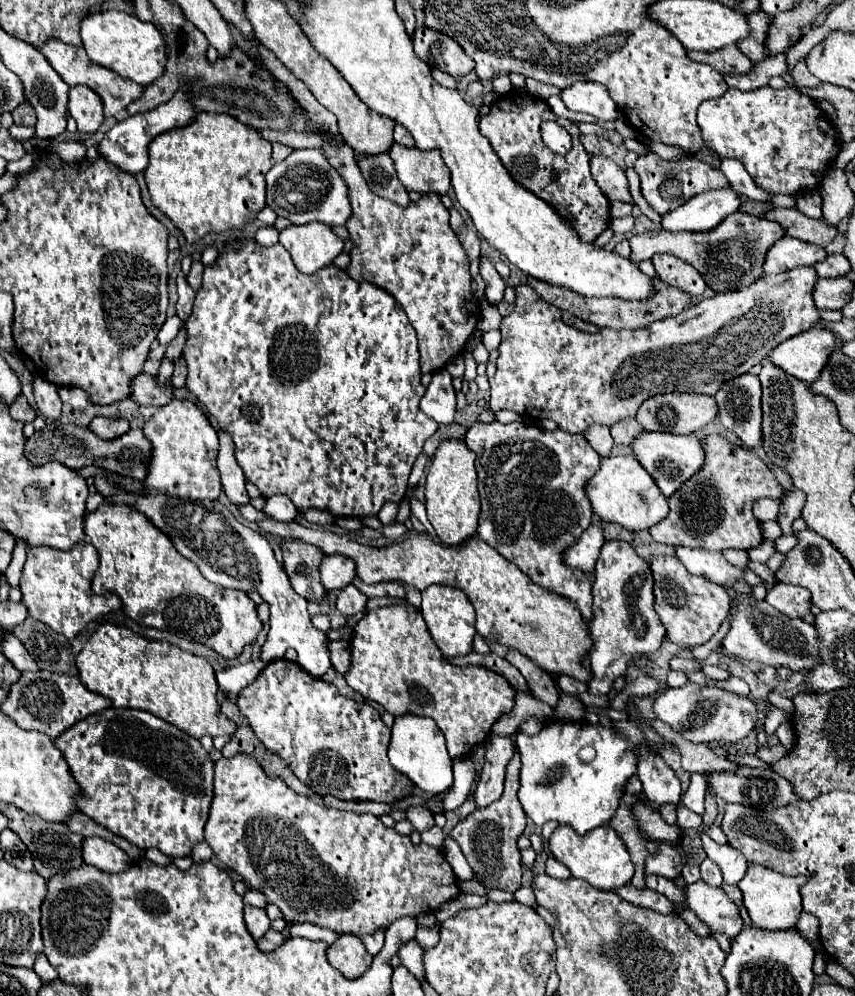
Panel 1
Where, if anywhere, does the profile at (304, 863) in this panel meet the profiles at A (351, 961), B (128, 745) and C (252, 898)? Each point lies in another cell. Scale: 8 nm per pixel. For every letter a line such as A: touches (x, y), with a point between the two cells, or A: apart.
A: touches (349, 933)
B: touches (210, 801)
C: touches (260, 892)

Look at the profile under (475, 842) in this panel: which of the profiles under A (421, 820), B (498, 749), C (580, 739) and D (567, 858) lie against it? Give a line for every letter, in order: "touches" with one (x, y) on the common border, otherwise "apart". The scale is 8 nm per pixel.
A: apart
B: touches (503, 784)
C: touches (519, 785)
D: apart

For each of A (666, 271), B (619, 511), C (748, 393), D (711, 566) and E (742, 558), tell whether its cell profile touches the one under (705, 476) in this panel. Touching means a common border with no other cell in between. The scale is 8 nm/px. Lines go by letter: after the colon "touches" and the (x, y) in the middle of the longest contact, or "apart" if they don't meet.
A: apart
B: touches (666, 515)
C: touches (745, 448)
D: touches (700, 547)
E: touches (734, 549)

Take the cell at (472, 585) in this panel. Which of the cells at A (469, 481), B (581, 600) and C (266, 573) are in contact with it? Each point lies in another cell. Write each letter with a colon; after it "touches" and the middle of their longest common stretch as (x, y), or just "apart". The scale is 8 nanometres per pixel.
A: touches (461, 542)
B: touches (530, 578)
C: touches (261, 531)

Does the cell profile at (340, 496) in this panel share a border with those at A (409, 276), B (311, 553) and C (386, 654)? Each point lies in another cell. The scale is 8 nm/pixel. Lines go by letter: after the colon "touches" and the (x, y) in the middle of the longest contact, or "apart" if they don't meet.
A: touches (399, 305)
B: apart
C: apart

